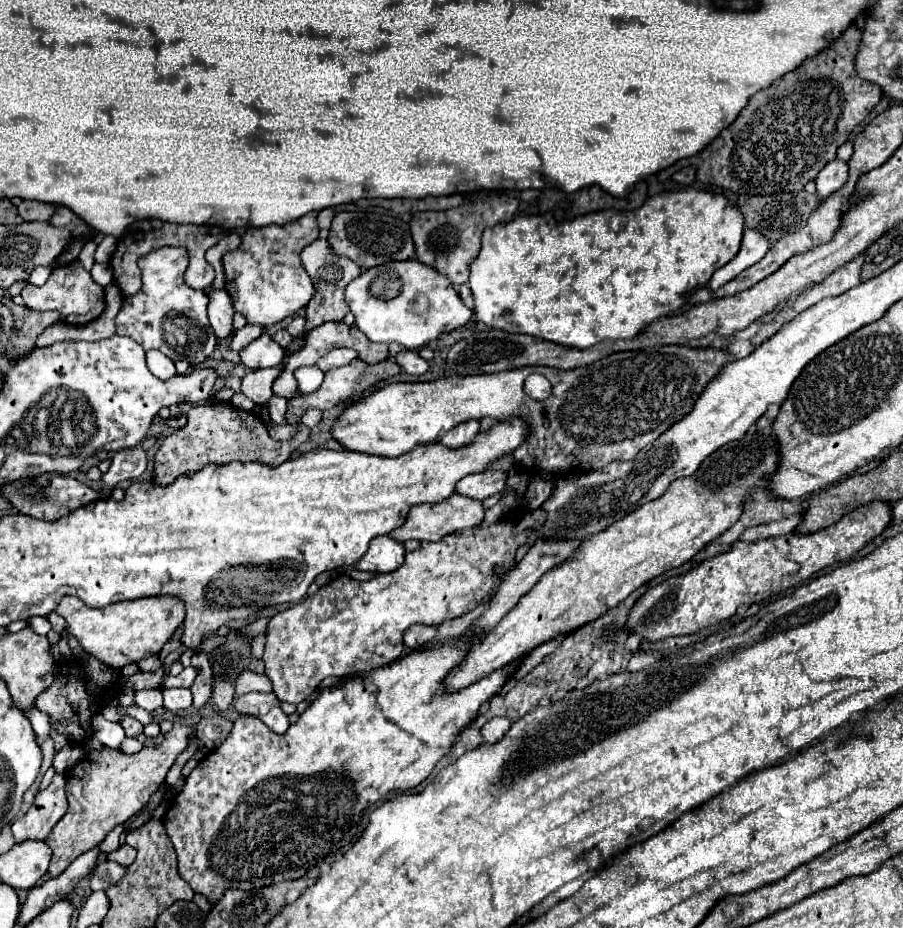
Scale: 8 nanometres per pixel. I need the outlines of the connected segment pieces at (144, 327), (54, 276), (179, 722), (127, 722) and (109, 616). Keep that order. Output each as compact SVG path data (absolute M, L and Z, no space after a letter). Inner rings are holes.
M159 248L143 258L139 258L143 286L137 294L125 296L121 310L115 318L117 336L129 336L143 346L143 350L159 350L173 362L187 360L191 364L201 364L217 346L217 338L209 326L207 304L209 298L203 290L193 290L185 284L183 276L187 270L187 250L185 248ZM175 314L185 314L197 330L183 330L171 324Z
M79 260L67 264L67 266L55 266L49 280L43 286L25 286L23 302L31 310L57 310L61 314L61 320L67 324L87 324L95 320L105 310L105 292L99 288L99 284L93 282L91 274L81 266Z
M199 714L173 720L173 728L163 734L163 742L159 746L143 748L131 756L113 748L85 752L85 756L67 772L67 814L45 838L47 846L53 850L49 864L51 878L61 874L77 856L95 848L115 826L129 820L149 802L149 796L161 782L165 782L169 768L195 736L195 726L199 720Z
M123 718L121 720L121 726L125 730L125 736L131 736L131 738L139 738L143 734L143 724L133 720L133 718Z
M65 596L55 612L67 620L67 630L81 642L87 654L117 670L125 664L139 662L141 658L157 654L171 640L173 632L183 624L185 618L183 600L175 596L151 596L117 602L101 610L85 606L75 596Z

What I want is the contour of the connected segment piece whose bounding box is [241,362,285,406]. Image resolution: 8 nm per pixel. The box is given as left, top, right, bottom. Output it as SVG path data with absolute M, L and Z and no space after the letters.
M281 362L281 366L275 366L275 368L263 368L259 372L247 372L243 376L243 384L241 384L241 392L251 398L255 404L263 406L271 396L271 386L275 382L275 378L281 374L285 362Z

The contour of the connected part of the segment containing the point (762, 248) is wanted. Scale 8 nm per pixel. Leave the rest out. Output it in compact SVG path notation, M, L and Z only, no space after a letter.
M745 228L739 254L727 266L719 268L713 274L711 282L707 282L707 288L709 290L717 290L719 286L723 286L729 280L733 280L735 276L739 276L743 270L747 270L749 266L753 266L755 262L759 262L767 252L769 252L769 240L759 230Z

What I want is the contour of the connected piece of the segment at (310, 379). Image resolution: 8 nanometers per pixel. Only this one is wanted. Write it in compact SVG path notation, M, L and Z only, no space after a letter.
M307 366L307 368L299 368L295 372L295 378L297 378L299 392L303 392L303 394L315 392L323 382L323 372L317 366Z

